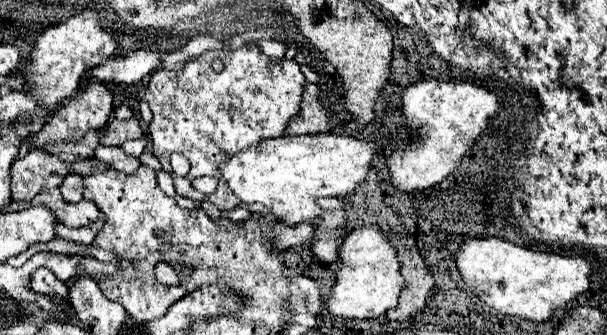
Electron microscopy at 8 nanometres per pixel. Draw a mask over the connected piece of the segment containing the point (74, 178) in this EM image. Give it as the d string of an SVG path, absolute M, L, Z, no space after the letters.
M69 174L65 176L63 184L59 186L61 190L61 196L65 202L79 202L83 198L83 180L79 174Z

